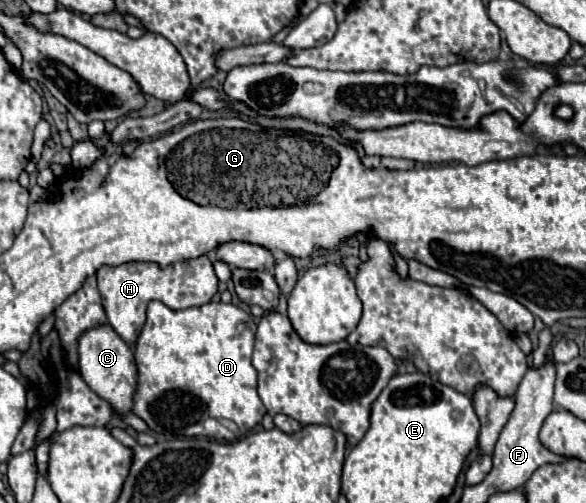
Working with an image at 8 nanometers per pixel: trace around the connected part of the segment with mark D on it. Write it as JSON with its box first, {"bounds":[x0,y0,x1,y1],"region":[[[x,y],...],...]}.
{"bounds":[133,302,267,442],"region":[[[151,302],[147,322],[135,346],[139,384],[133,414],[141,416],[153,432],[161,434],[207,436],[227,442],[245,436],[267,414],[257,394],[257,370],[251,364],[255,332],[257,324],[253,316],[233,304],[209,302],[195,308],[171,310],[163,302]]]}

